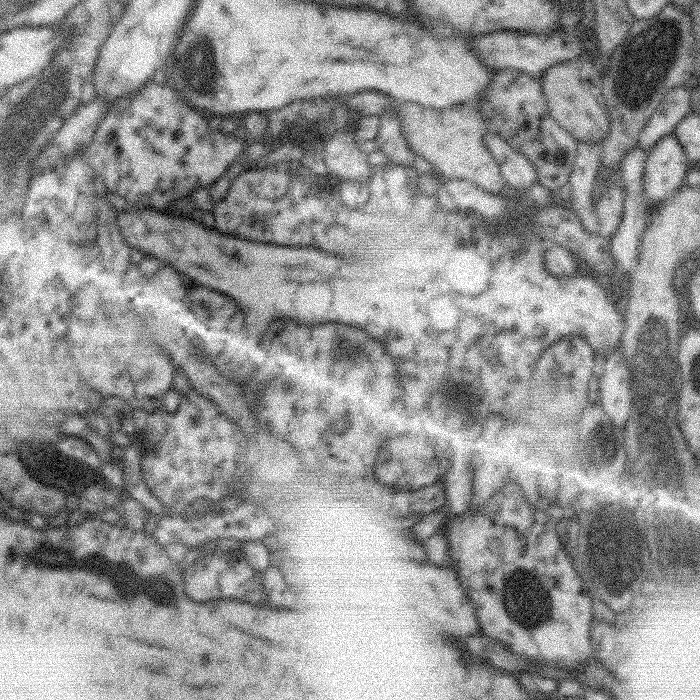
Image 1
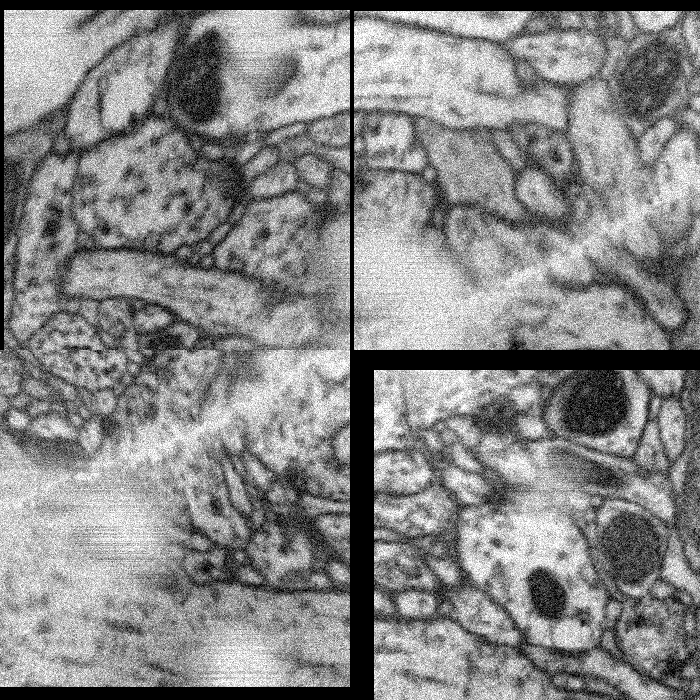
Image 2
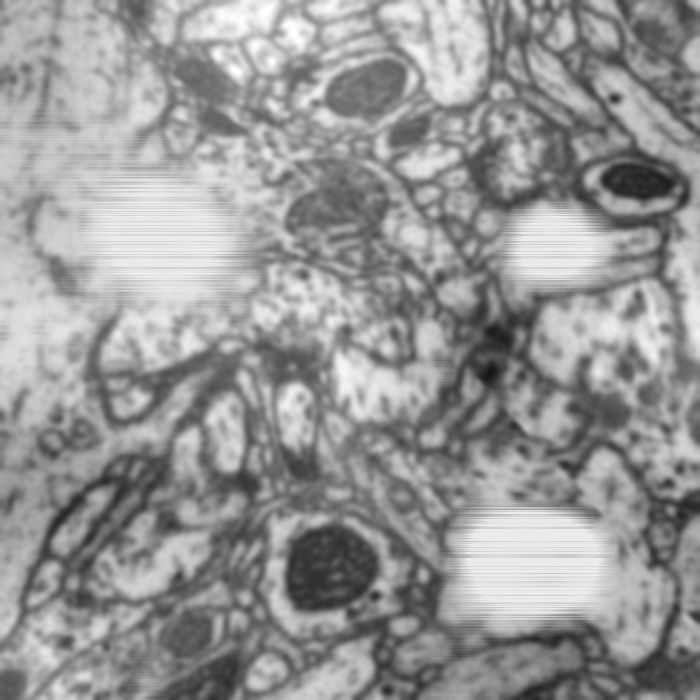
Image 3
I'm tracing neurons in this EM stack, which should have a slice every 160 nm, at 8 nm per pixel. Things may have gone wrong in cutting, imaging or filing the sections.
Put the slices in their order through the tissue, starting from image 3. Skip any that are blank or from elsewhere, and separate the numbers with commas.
3, 2, 1

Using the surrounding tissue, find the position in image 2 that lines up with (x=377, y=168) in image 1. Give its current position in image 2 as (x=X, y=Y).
(x=371, y=188)

